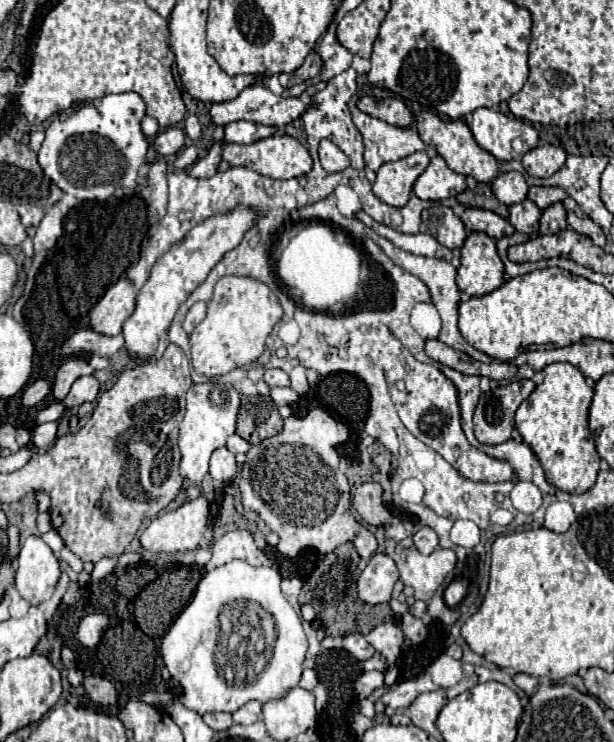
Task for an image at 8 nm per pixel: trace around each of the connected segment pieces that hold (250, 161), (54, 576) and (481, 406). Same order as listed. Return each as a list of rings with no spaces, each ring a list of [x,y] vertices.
[[[271,135],[271,137],[255,141],[251,145],[227,143],[223,147],[223,159],[231,167],[247,167],[247,169],[253,169],[253,171],[257,171],[261,175],[273,177],[273,179],[301,177],[301,175],[307,175],[311,171],[311,167],[313,167],[313,159],[311,159],[309,151],[295,137],[289,137],[289,135]]]
[[[27,537],[19,551],[19,565],[15,571],[15,587],[19,595],[31,605],[41,605],[51,599],[59,581],[61,567],[53,551],[41,537]]]
[[[523,379],[497,385],[493,391],[489,391],[489,395],[483,393],[473,413],[477,441],[485,445],[507,441],[515,427],[513,415],[533,389],[535,383],[531,379]]]

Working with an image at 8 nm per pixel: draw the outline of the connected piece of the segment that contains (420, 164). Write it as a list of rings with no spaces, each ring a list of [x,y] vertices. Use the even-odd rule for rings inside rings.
[[[425,151],[407,155],[405,159],[393,163],[383,163],[377,171],[373,193],[393,207],[403,207],[411,197],[415,179],[421,175],[421,171],[425,171],[427,165],[429,157]]]

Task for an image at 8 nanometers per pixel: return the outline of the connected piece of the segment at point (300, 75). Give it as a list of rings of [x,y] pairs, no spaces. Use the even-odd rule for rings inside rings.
[[[311,51],[311,53],[305,57],[305,63],[303,63],[297,71],[293,71],[293,73],[289,73],[289,75],[279,75],[279,81],[281,81],[283,87],[293,87],[293,85],[297,85],[297,83],[303,83],[303,81],[307,81],[307,79],[317,77],[319,71],[321,71],[321,65],[323,65],[323,61],[321,61],[319,53],[317,53],[317,51]]]

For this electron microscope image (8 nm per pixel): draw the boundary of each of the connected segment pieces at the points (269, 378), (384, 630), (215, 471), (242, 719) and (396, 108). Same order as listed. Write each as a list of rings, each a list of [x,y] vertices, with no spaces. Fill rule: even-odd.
[[[267,369],[263,379],[269,387],[287,387],[289,385],[289,375],[283,369]]]
[[[385,621],[377,625],[369,635],[367,641],[375,647],[377,653],[381,653],[389,665],[395,665],[399,655],[401,655],[401,645],[403,645],[403,631],[397,623]]]
[[[219,447],[213,451],[211,461],[209,461],[209,475],[215,481],[231,481],[237,473],[237,463],[235,463],[235,455],[227,449],[227,447]]]
[[[249,701],[233,713],[233,721],[241,723],[241,725],[251,725],[259,717],[261,717],[261,703],[259,701]]]
[[[359,97],[357,107],[377,119],[387,121],[389,125],[395,127],[409,127],[413,123],[413,113],[405,107],[403,101],[395,97],[385,97],[385,99],[375,99],[375,97]]]

